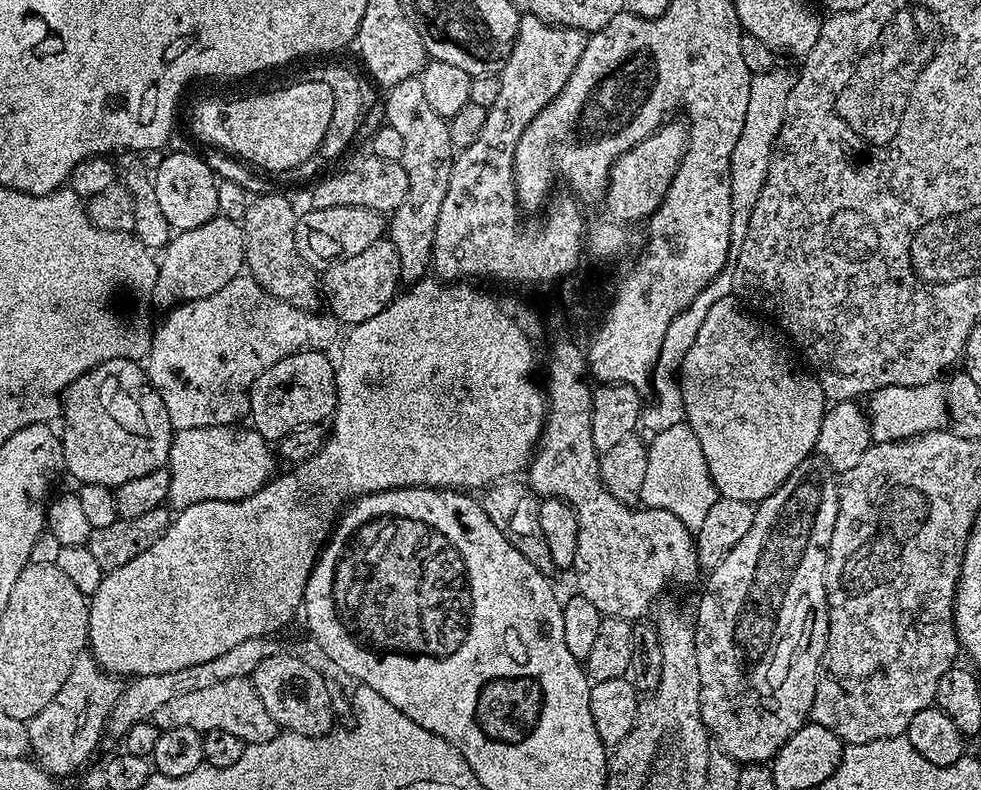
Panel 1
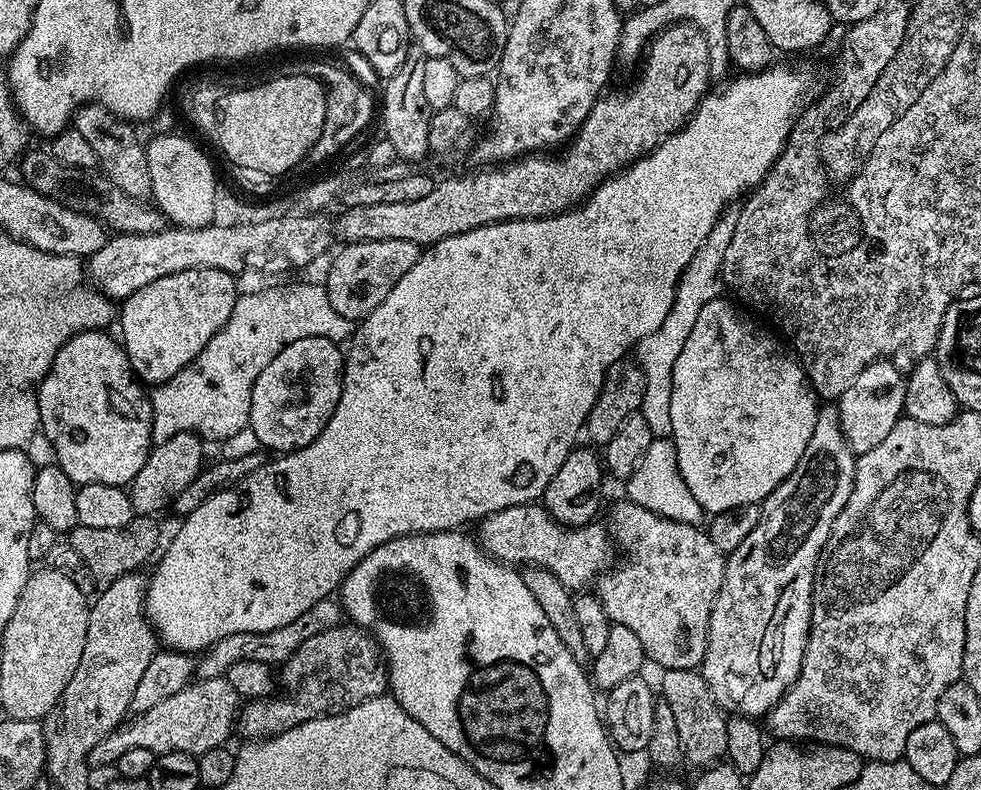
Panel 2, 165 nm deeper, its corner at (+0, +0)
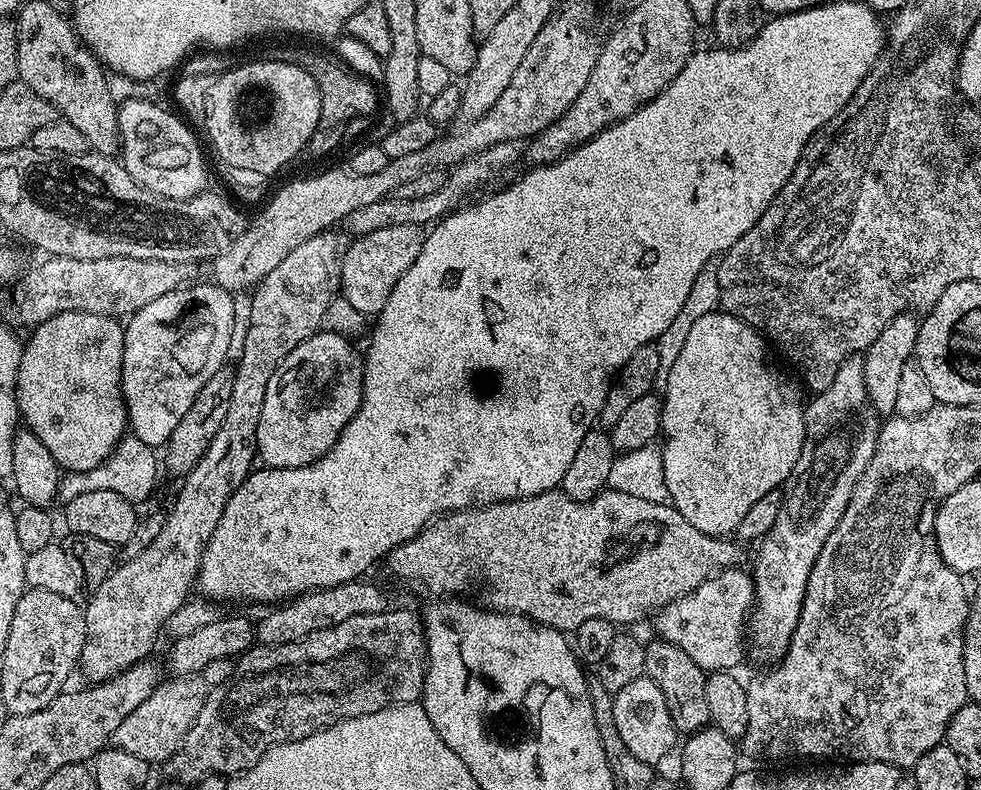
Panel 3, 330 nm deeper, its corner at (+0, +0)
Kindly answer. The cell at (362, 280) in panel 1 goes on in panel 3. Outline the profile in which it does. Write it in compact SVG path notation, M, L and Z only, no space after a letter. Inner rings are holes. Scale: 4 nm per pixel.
M411 224L386 226L382 230L355 237L342 258L339 295L367 318L379 316L382 306L386 306L386 298L390 298L394 286L398 286L398 278L414 266L414 258L418 258L422 250L425 235L421 225Z

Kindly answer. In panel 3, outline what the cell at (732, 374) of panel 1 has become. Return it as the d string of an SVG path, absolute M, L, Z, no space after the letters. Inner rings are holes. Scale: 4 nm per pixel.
M717 310L710 314L702 314L702 318L698 318L698 322L694 322L694 326L690 326L690 334L686 334L686 343L678 353L674 366L667 368L668 383L662 388L664 409L660 415L660 426L662 441L664 440L662 451L664 453L664 473L666 474L668 500L672 507L679 510L682 518L686 518L686 522L690 522L690 526L702 530L707 536L724 538L735 533L738 522L742 522L742 518L749 512L750 506L754 506L754 502L758 502L758 498L762 498L762 494L777 491L787 481L802 454L805 405L802 400L800 404L801 389L795 379L792 381L786 373L780 372L778 365L772 364L772 356L768 353L768 348L770 349L770 344L764 333L757 332L746 321L738 319L737 316L732 316L729 312Z

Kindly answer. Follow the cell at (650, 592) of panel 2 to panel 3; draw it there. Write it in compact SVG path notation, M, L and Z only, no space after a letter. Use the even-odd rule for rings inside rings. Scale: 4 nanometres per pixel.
M740 566L725 568L723 572L709 576L708 580L699 584L694 591L687 592L682 598L659 609L654 616L655 635L666 642L674 642L678 650L686 650L686 654L690 654L690 658L694 658L694 662L698 662L698 666L706 674L736 670L736 667L744 660L746 621L749 619L755 599L756 586L752 582L751 575Z

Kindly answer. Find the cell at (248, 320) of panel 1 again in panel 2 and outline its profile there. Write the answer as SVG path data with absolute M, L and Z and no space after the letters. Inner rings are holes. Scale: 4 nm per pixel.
M280 284L277 288L264 288L261 292L248 292L237 295L234 310L230 310L230 318L206 342L206 346L195 356L174 378L165 384L157 384L151 389L152 402L152 442L153 445L166 442L166 438L174 438L174 434L195 432L201 440L232 440L240 431L248 428L250 418L250 398L254 390L254 382L270 362L290 342L298 342L298 338L330 338L344 342L354 331L353 321L342 318L334 306L330 306L327 287L320 284Z

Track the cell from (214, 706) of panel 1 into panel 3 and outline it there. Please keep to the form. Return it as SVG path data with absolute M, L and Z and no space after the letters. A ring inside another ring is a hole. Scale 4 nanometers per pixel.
M203 675L172 676L161 679L160 684L127 718L122 718L122 726L114 730L111 743L136 757L148 761L149 765L163 765L183 744L190 726L198 718L198 712L206 702L210 688L204 683Z

